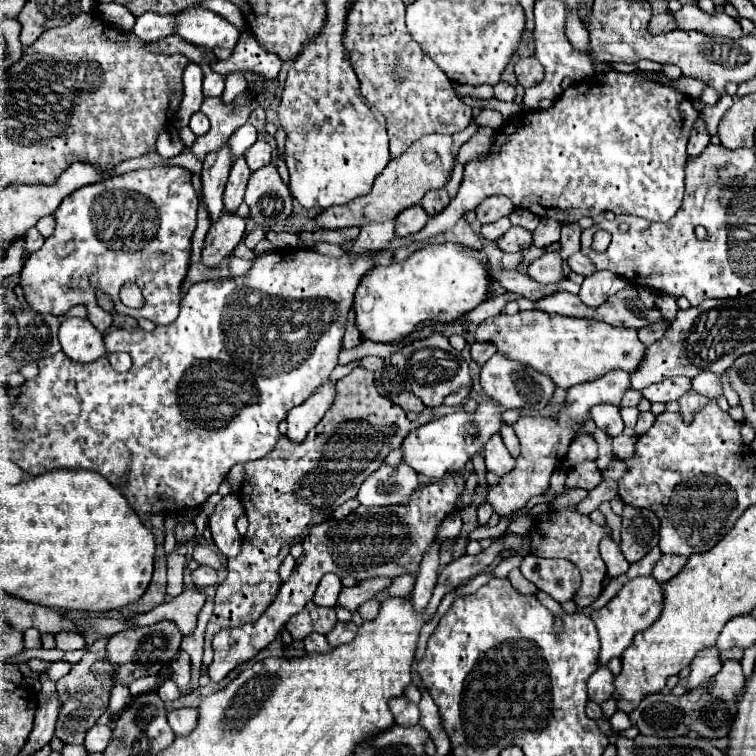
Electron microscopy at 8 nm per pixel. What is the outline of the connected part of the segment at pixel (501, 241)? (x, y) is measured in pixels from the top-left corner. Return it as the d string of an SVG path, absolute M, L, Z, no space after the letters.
M511 227L503 237L497 239L497 247L505 253L517 253L533 243L533 235L523 227Z

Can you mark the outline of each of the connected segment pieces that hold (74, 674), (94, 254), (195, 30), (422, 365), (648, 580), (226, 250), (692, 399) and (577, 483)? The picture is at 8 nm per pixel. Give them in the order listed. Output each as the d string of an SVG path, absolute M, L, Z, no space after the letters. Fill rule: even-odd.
M85 653L85 657L71 667L71 671L57 681L57 693L59 693L59 717L57 725L59 729L55 731L55 737L59 737L63 743L83 743L83 735L95 725L99 715L105 713L107 701L109 701L109 691L113 689L111 675L115 675L115 667L107 661L97 661L93 653Z
M153 167L153 169L141 169L141 171L129 171L129 173L123 173L123 175L117 175L117 177L111 177L107 181L101 181L101 183L95 183L91 187L81 187L79 191L71 193L67 199L63 199L63 203L59 205L59 209L55 211L55 221L57 221L57 227L53 231L51 237L45 239L43 247L37 251L37 253L31 253L21 269L21 281L19 285L23 287L25 291L25 299L29 303L31 309L39 311L39 313L49 313L49 315L55 315L55 317L61 317L65 315L71 307L75 305L83 305L87 309L87 317L89 321L99 329L99 331L107 331L111 325L113 325L113 315L109 315L107 311L103 311L99 305L97 305L97 299L95 299L95 293L97 291L103 291L103 293L109 293L111 299L113 299L113 305L115 305L115 313L119 315L129 315L129 317L135 317L135 319L151 319L155 325L167 325L167 323L173 323L179 315L179 303L181 303L181 283L187 275L187 269L189 269L189 259L191 259L191 235L197 227L197 207L199 207L199 199L197 199L197 193L191 185L191 173L183 167ZM127 281L133 281L139 285L139 289L145 293L145 307L143 309L129 309L121 303L119 299L119 289L127 283Z
M189 9L181 13L177 19L177 33L187 43L203 45L207 49L213 47L233 49L241 37L235 25L207 9Z
M433 333L427 339L413 341L413 343L405 345L403 349L399 349L397 353L391 355L391 363L407 375L413 393L427 407L439 407L439 405L443 405L443 399L449 393L457 391L459 387L471 387L473 385L467 361L461 357L459 351L455 351L449 345L449 339L443 333Z
M653 575L649 577L635 577L621 587L621 591L601 609L591 613L591 619L597 625L599 639L601 639L601 653L599 653L599 667L607 665L613 657L621 657L621 653L631 645L635 633L651 627L663 609L663 591L661 585L655 581Z
M223 213L221 219L215 225L211 225L205 237L201 263L205 267L219 267L223 259L229 257L237 247L237 243L243 239L243 233L245 233L245 219L239 215Z
M689 391L687 395L683 395L683 397L679 399L683 419L691 421L691 419L693 419L693 415L695 415L695 411L701 411L707 403L709 403L709 399L707 399L707 397L703 397L703 395L695 393L695 391Z
M591 461L591 463L577 463L569 471L569 475L567 475L565 493L576 487L592 490L599 485L599 481L601 481L601 473L599 473L595 461Z

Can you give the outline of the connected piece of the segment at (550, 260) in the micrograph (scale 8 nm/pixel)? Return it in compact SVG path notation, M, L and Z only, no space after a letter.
M547 253L539 259L535 259L529 265L527 275L531 279L535 279L537 283L551 283L551 281L561 281L563 273L561 273L561 255L559 253Z

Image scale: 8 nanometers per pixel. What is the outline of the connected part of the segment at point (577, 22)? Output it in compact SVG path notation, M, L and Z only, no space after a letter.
M568 13L565 30L569 43L571 43L575 49L587 51L589 33L587 33L587 29L585 29L585 25L583 25L583 21L581 21L578 14Z

